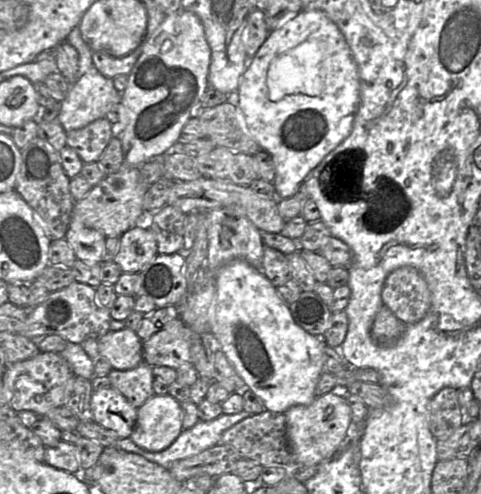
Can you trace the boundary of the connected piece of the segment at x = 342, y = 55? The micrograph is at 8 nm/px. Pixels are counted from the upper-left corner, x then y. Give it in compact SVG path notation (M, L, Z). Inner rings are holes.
M302 10L297 15L286 19L278 28L270 31L269 36L259 48L255 56L249 59L247 69L238 88L238 106L244 114L248 130L262 150L268 152L275 163L276 175L272 181L276 197L279 199L291 198L297 186L304 182L307 175L322 159L342 143L352 132L356 115L361 102L361 84L359 69L352 56L352 52L338 25L320 10Z

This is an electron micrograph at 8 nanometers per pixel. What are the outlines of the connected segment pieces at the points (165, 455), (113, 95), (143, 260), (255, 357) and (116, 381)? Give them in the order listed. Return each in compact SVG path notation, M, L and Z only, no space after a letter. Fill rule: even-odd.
M242 410L237 414L222 413L210 421L199 420L192 428L183 430L171 446L159 452L142 449L130 437L118 439L109 447L138 454L150 462L169 468L172 463L178 460L195 456L216 446L226 430L250 416L250 413Z
M94 66L79 77L61 102L58 122L68 133L105 118L111 107L122 100L113 79L105 77Z
M146 222L126 231L119 239L119 250L113 261L123 273L139 274L158 255L155 234Z
M242 260L222 266L216 276L216 291L208 311L210 332L237 374L262 401L266 410L285 413L295 405L309 405L316 396L315 389L324 372L324 348L321 336L314 336L293 319L289 305L280 297L276 287L261 272Z
M145 361L129 370L111 369L109 377L111 386L136 408L141 407L154 395L153 367Z

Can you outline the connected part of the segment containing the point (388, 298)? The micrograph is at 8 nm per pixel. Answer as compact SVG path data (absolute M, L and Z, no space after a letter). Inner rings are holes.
M402 266L388 274L381 298L384 306L405 325L421 321L431 307L428 284L412 266Z

